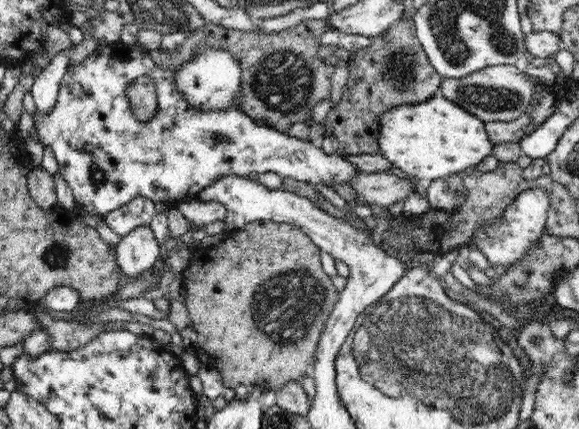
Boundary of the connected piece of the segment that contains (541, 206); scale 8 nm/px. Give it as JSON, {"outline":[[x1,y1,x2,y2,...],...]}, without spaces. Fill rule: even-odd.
{"outline":[[536,186,520,192,514,201,510,202,499,216,482,222,473,229,470,239,471,249,482,253,488,266,500,265,505,269,514,267,522,261,546,233,547,215,550,207,550,190]]}

